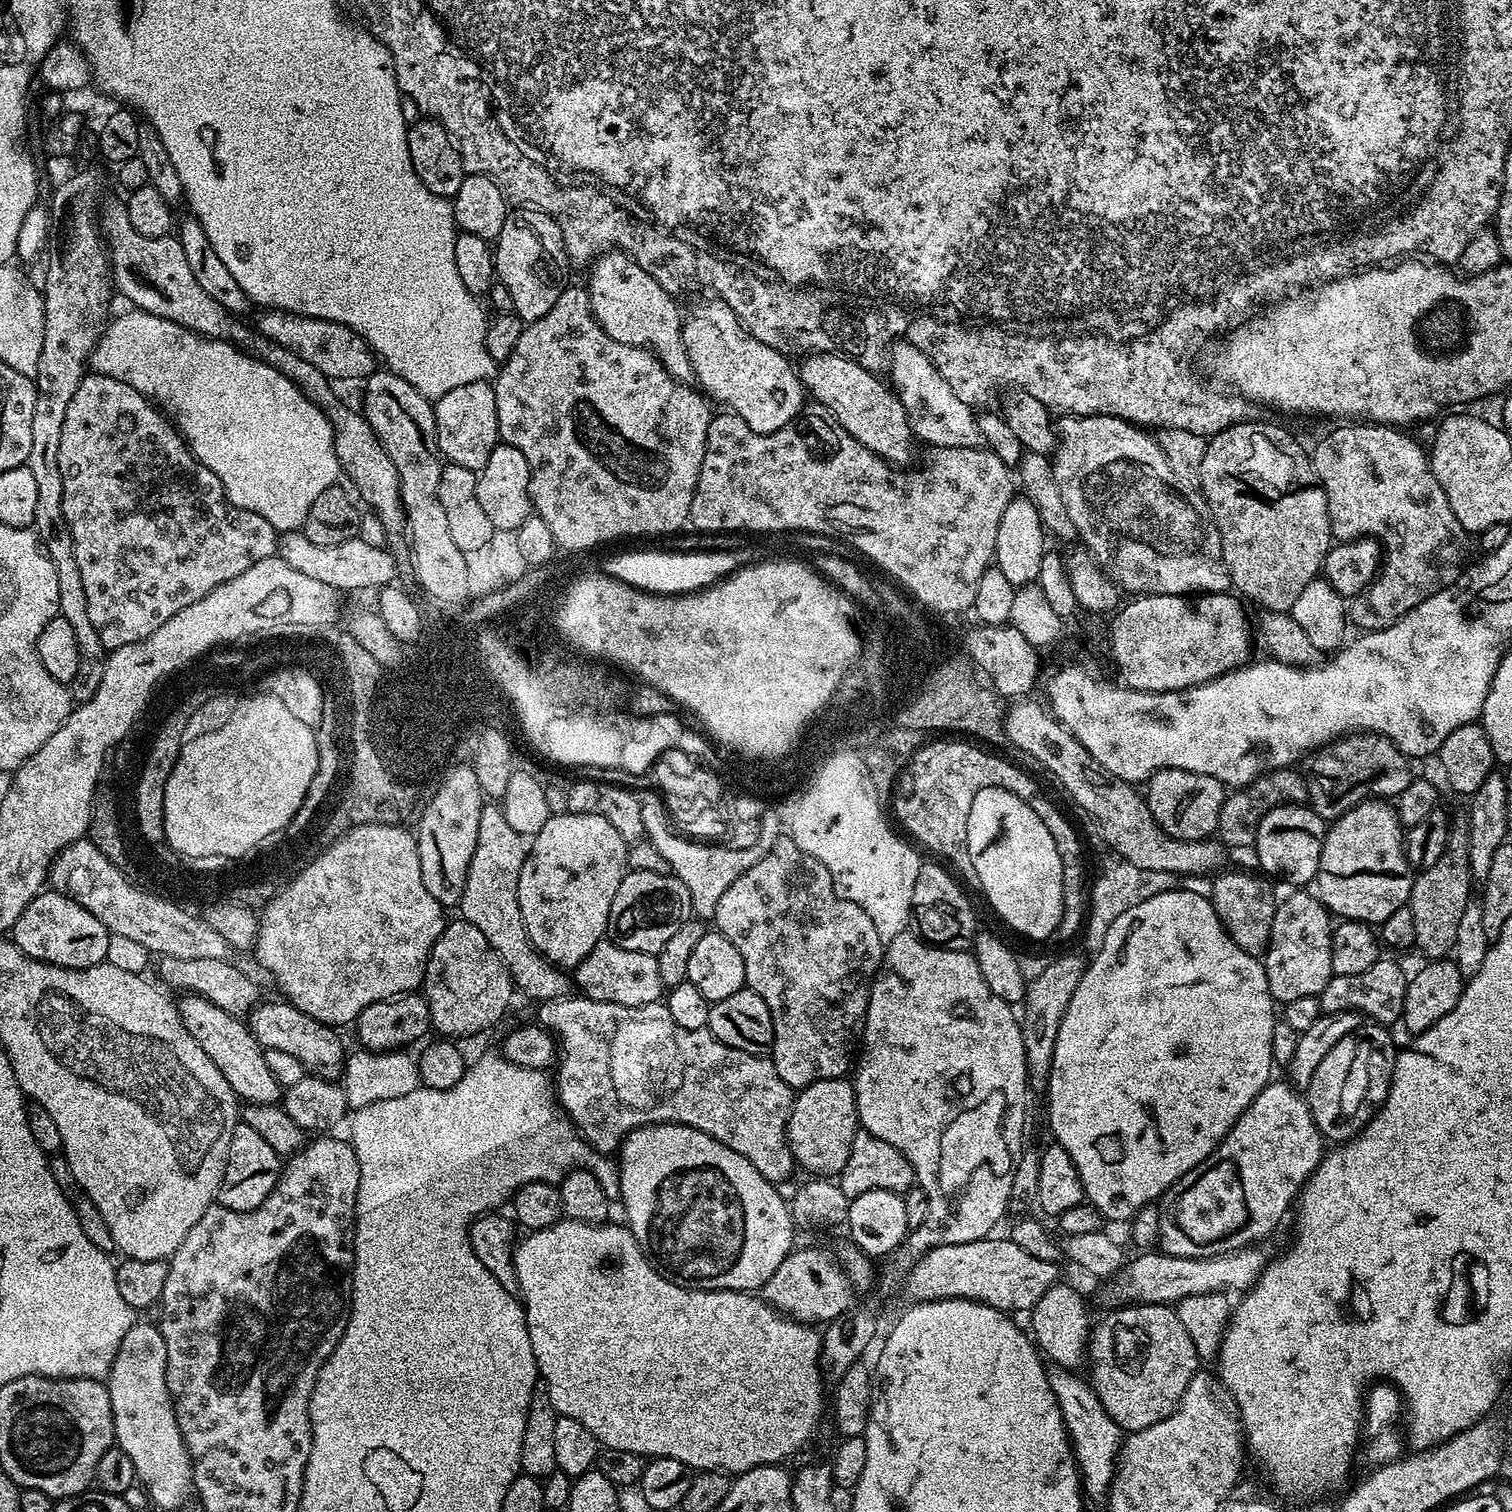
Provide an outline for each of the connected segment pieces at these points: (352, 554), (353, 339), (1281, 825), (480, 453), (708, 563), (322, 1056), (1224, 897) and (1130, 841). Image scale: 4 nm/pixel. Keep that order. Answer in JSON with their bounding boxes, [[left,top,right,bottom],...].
[[278,530,396,592],[259,310,378,382],[1254,804,1326,886],[435,381,500,473],[602,550,749,595],[250,1002,346,1080],[1210,870,1278,958],[1002,698,1226,876]]

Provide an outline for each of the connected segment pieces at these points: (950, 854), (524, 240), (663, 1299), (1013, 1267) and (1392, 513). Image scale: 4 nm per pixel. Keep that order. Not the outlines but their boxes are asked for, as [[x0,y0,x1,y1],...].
[[899,740,978,886],[494,206,570,322],[512,1218,825,1474],[906,1238,1061,1314],[1310,422,1470,584]]

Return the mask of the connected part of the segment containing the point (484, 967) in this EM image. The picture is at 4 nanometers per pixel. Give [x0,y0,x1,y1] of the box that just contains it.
[422,918,514,1038]

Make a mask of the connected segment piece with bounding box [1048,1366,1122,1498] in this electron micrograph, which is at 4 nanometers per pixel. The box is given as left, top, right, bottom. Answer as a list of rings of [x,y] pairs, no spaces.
[[[1048,1368],[1048,1381],[1050,1390],[1054,1390],[1054,1398],[1062,1410],[1062,1418],[1069,1433],[1084,1432],[1084,1440],[1076,1440],[1074,1451],[1076,1462],[1082,1477],[1082,1488],[1085,1493],[1092,1496],[1107,1497],[1108,1488],[1112,1484],[1112,1475],[1116,1473],[1116,1461],[1120,1454],[1122,1443],[1122,1430],[1106,1414],[1102,1402],[1098,1402],[1096,1393],[1092,1390],[1092,1385],[1087,1379],[1084,1380],[1073,1369]]]

